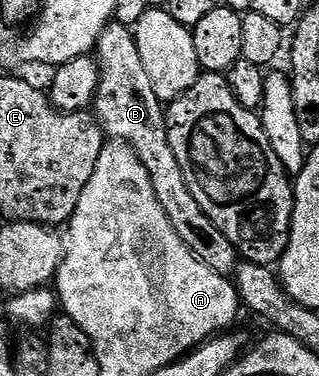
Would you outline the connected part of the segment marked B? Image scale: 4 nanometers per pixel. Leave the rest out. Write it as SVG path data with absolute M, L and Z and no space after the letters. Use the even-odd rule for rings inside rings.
M116 22L108 24L97 43L95 59L101 68L95 115L106 137L130 144L136 150L139 162L151 178L151 186L155 186L159 206L167 210L167 218L171 218L171 226L175 226L175 234L179 234L179 238L183 238L188 248L204 264L211 266L211 270L220 276L232 277L239 263L237 247L219 226L215 226L215 222L211 222L211 218L203 214L203 206L195 202L195 194L191 194L187 186L179 158L175 158L175 150L169 145L166 109L155 90L151 90L151 78L147 78L147 69L143 66L143 58L139 58L139 46L132 31Z

